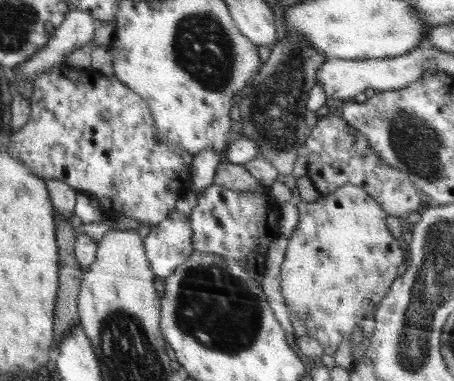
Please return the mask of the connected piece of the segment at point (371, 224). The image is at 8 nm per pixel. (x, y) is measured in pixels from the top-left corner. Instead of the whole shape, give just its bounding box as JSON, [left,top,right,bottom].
[280,185,403,355]

